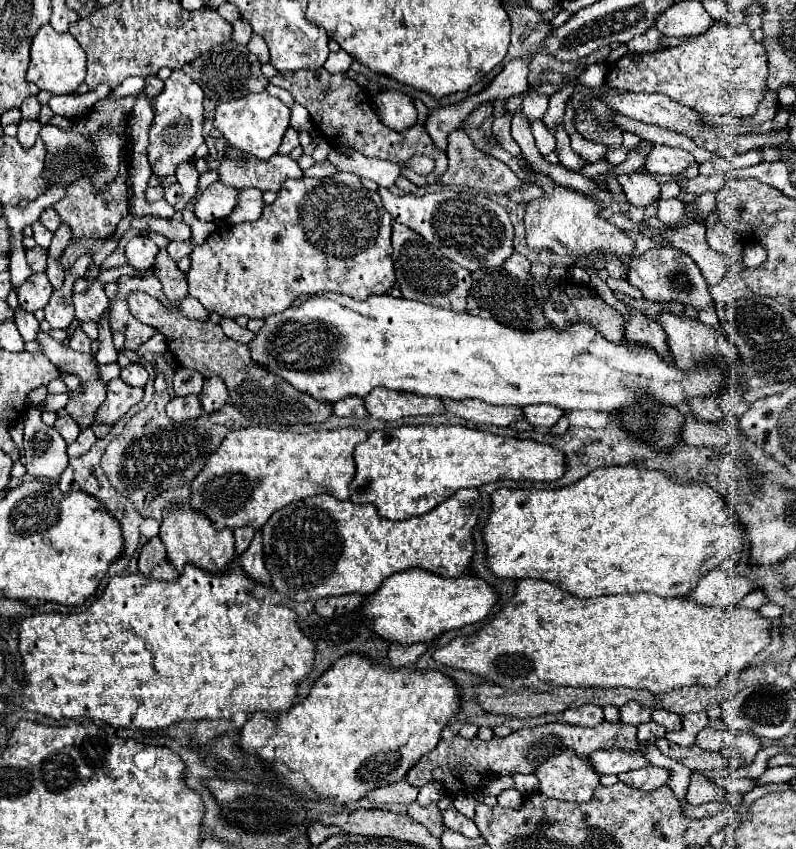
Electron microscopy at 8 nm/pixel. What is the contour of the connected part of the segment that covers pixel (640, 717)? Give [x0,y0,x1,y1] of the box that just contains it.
[619,701,651,725]

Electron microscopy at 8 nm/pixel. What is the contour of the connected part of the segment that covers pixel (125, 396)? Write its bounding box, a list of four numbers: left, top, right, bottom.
[93,377,143,425]

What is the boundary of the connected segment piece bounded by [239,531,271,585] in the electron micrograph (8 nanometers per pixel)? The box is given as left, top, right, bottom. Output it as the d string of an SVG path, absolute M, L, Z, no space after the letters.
M259 531L255 533L255 539L253 539L251 547L239 557L239 565L241 565L243 573L247 577L251 577L253 581L263 583L263 585L271 585L269 573L267 573L267 569L263 565L263 541L261 541L261 533Z

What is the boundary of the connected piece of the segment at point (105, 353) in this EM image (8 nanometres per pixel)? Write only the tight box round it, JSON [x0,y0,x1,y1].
[94,313,118,364]

